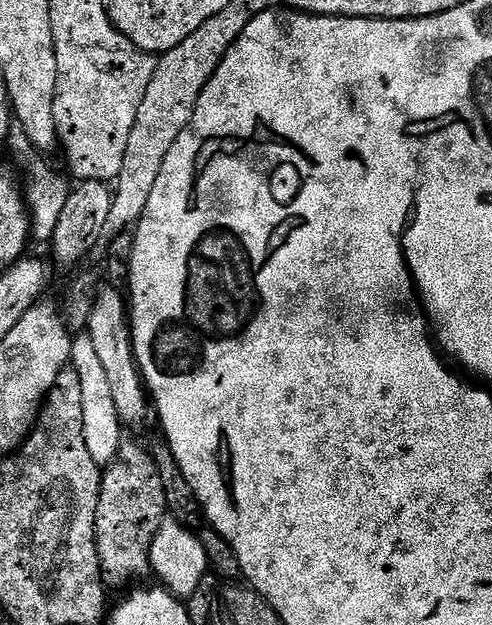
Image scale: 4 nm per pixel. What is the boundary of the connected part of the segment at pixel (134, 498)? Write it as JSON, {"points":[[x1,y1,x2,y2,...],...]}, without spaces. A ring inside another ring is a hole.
{"points":[[125,439,115,460,103,469,100,477,96,545,105,585,127,589,149,579,150,546,168,515,168,492,164,489,159,466,142,445]]}

